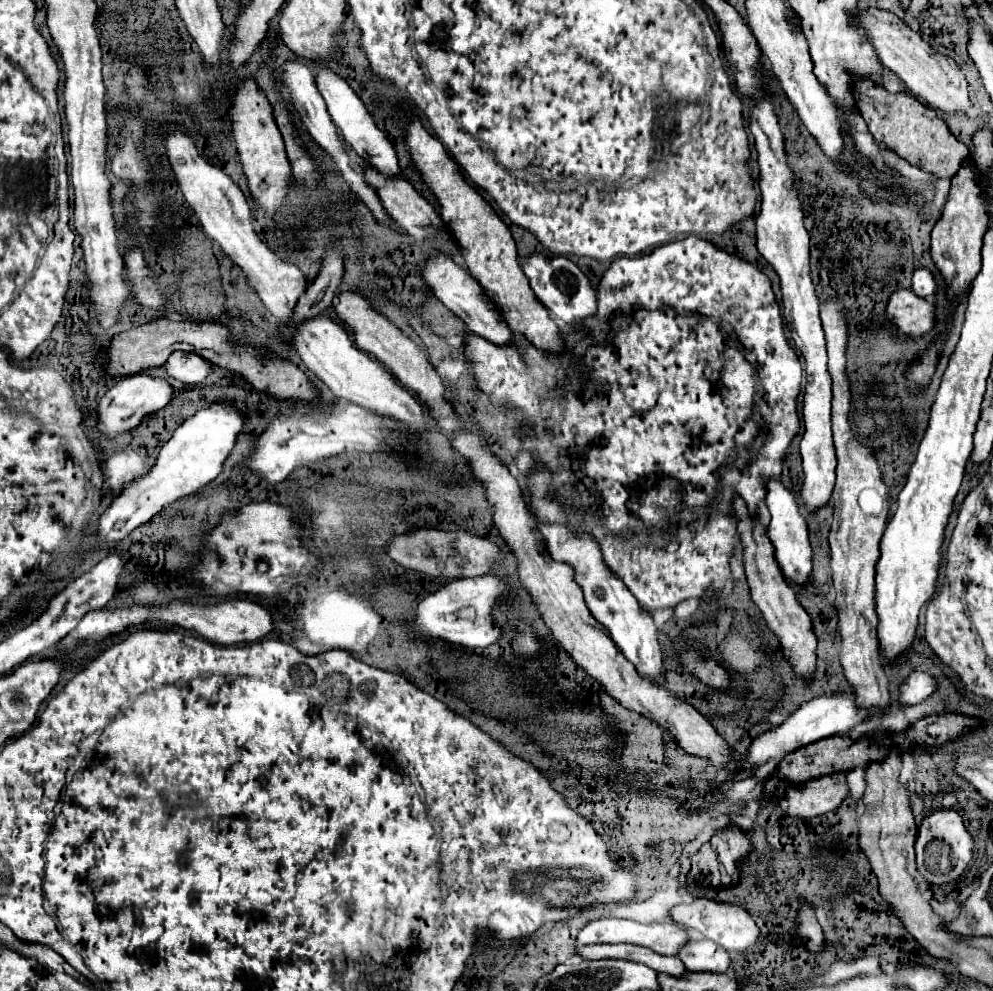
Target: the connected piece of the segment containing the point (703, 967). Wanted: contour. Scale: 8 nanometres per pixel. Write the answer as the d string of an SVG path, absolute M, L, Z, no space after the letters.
M694 940L686 944L678 956L692 972L726 972L730 966L728 952L712 940Z

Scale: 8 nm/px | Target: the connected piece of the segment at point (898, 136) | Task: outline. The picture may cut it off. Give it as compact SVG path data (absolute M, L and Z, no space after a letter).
M858 82L854 96L858 112L866 120L870 134L908 164L918 166L936 178L954 178L958 170L972 160L970 150L954 134L950 134L944 120L916 98L908 94L890 94L882 86L872 86L872 82Z

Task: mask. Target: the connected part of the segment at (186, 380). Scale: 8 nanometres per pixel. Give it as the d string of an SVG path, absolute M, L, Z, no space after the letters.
M176 352L164 364L170 378L182 384L200 384L210 374L210 362L200 358L198 354Z

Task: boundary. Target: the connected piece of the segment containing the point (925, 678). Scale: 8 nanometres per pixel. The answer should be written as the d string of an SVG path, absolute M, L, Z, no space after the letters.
M912 672L900 688L900 702L918 704L936 690L936 680L924 672Z

